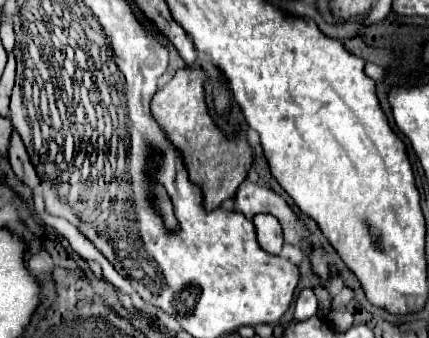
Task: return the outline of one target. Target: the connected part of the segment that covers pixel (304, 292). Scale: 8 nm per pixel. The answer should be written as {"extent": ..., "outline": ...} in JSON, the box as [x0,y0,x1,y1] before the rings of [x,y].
{"extent":[294,288,318,320],"outline":[[[302,288],[296,298],[296,304],[294,304],[294,318],[308,320],[316,314],[316,310],[318,310],[318,302],[316,302],[312,288]]]}

